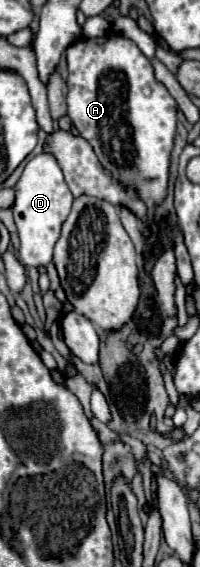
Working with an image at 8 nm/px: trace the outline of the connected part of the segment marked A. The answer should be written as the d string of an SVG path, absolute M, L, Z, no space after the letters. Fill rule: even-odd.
M106 34L102 38L80 38L66 48L68 62L68 118L74 128L86 138L98 156L104 170L124 188L132 190L142 202L162 204L168 192L170 154L176 134L176 100L168 94L166 86L154 78L152 60L122 34Z

